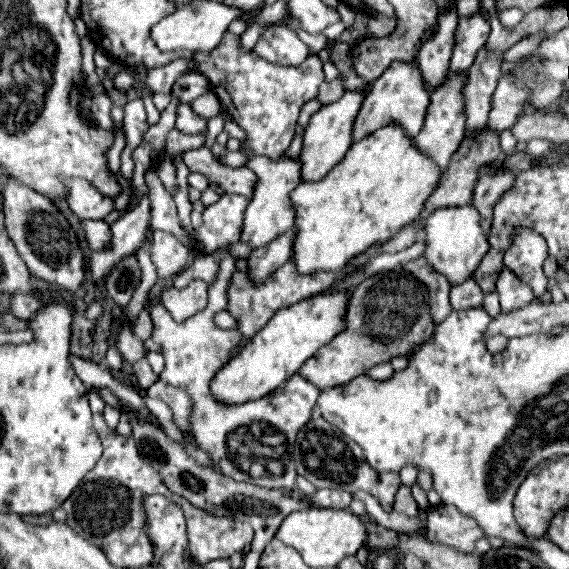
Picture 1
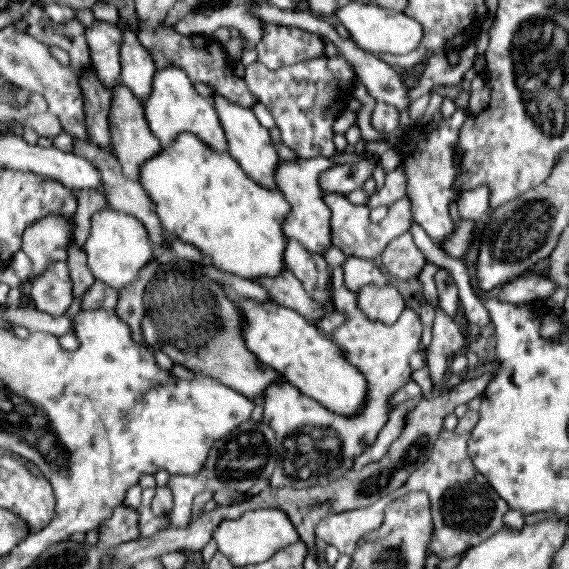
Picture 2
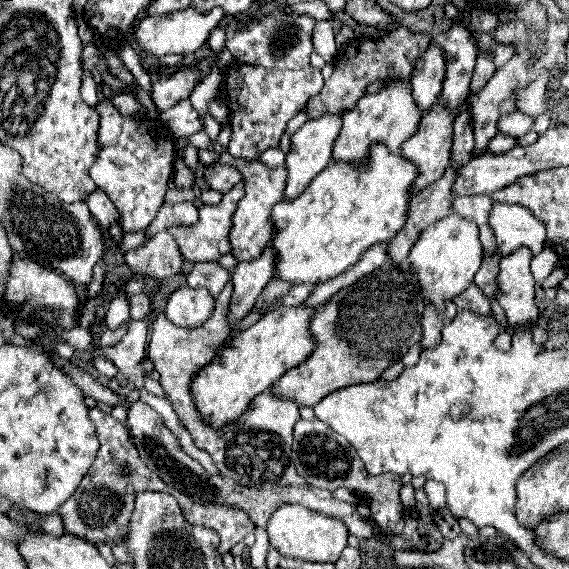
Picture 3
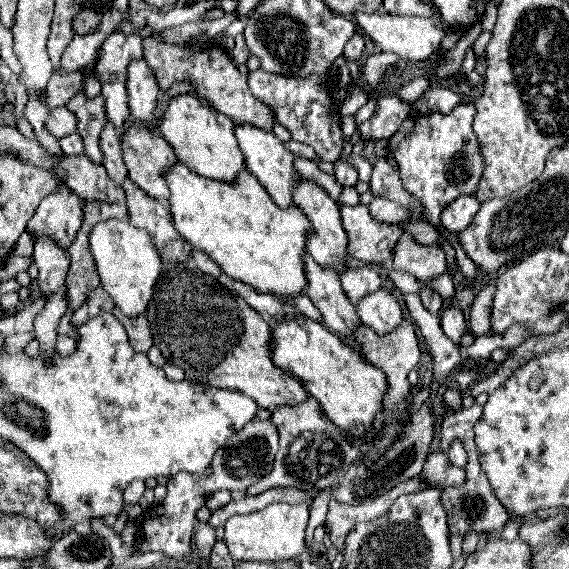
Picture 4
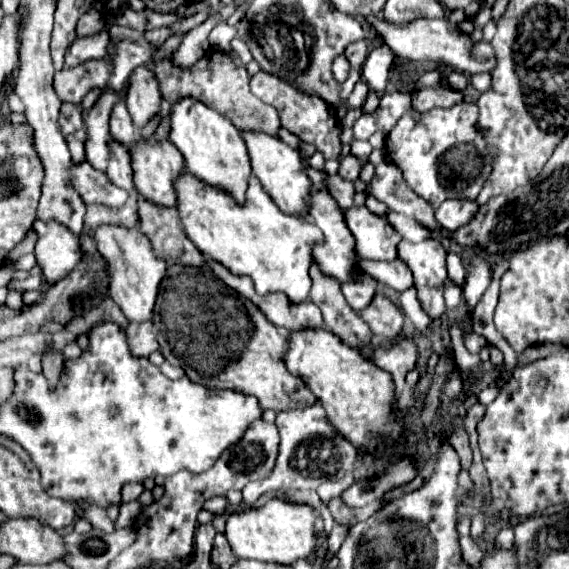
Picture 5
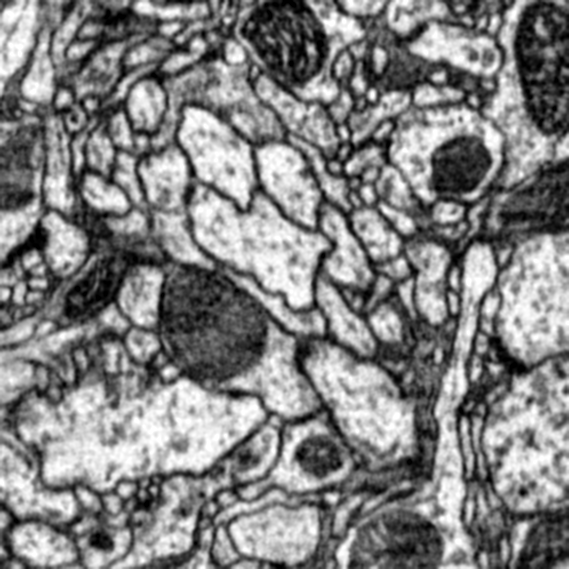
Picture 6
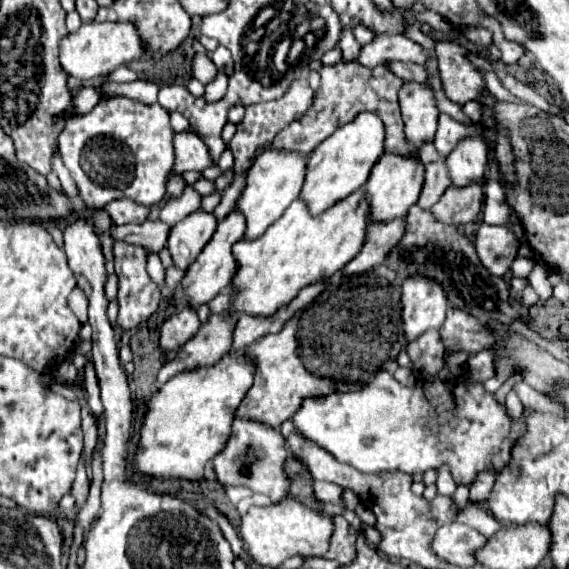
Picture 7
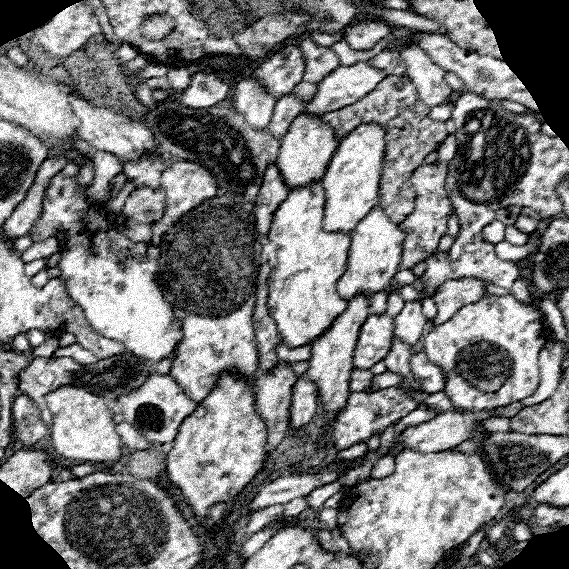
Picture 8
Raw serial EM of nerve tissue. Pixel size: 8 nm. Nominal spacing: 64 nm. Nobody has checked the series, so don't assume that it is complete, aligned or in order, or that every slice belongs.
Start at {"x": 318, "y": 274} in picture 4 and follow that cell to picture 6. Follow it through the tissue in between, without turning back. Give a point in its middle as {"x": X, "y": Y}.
{"x": 351, "y": 330}

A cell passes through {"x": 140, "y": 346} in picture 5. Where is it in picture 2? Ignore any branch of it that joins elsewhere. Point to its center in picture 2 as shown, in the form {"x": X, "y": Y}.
{"x": 130, "y": 309}

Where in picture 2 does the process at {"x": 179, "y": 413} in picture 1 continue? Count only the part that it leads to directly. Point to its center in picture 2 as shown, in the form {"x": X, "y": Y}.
{"x": 411, "y": 390}

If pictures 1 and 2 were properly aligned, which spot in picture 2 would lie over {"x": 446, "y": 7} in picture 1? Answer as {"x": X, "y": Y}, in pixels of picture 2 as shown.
{"x": 122, "y": 7}

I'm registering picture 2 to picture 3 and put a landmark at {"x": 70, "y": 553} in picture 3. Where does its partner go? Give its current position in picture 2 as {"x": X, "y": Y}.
{"x": 498, "y": 553}

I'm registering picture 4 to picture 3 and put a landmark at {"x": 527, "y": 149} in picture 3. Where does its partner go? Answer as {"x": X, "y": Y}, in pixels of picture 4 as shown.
{"x": 41, "y": 149}

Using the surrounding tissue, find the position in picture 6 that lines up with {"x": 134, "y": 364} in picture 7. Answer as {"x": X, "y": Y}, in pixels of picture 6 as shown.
{"x": 434, "y": 364}

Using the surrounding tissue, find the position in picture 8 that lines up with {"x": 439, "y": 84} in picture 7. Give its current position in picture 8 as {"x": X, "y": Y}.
{"x": 369, "y": 45}

